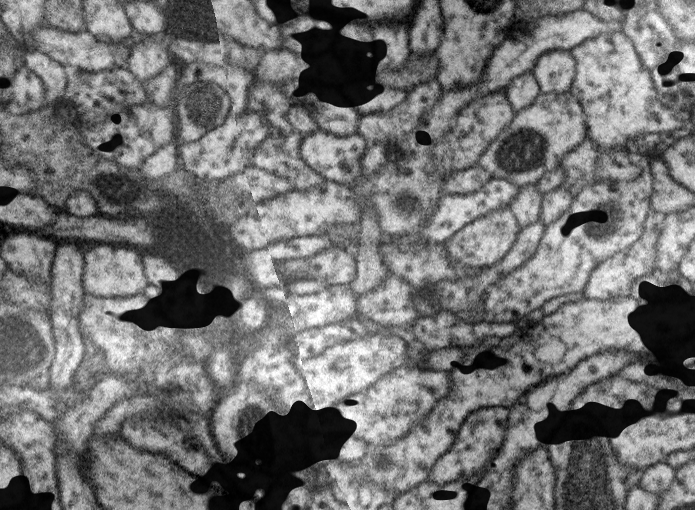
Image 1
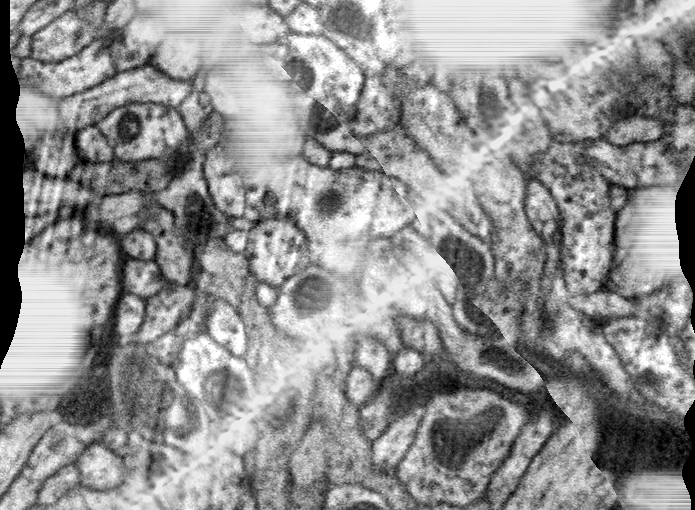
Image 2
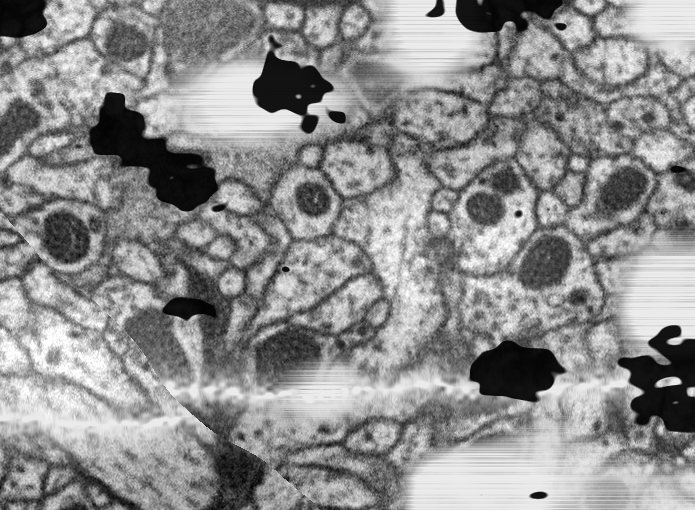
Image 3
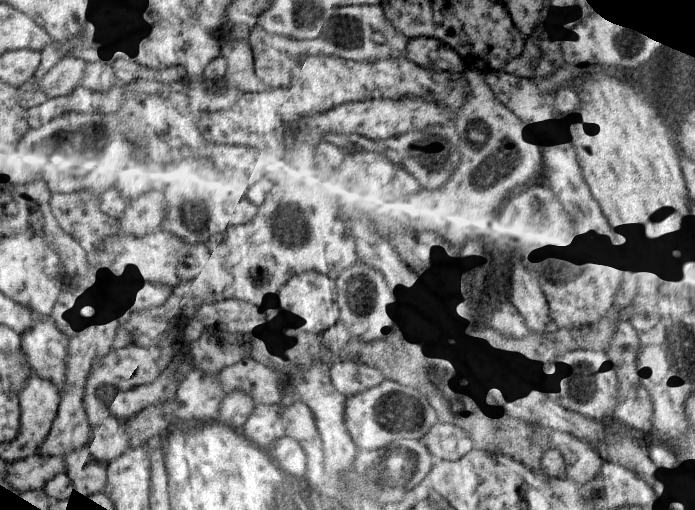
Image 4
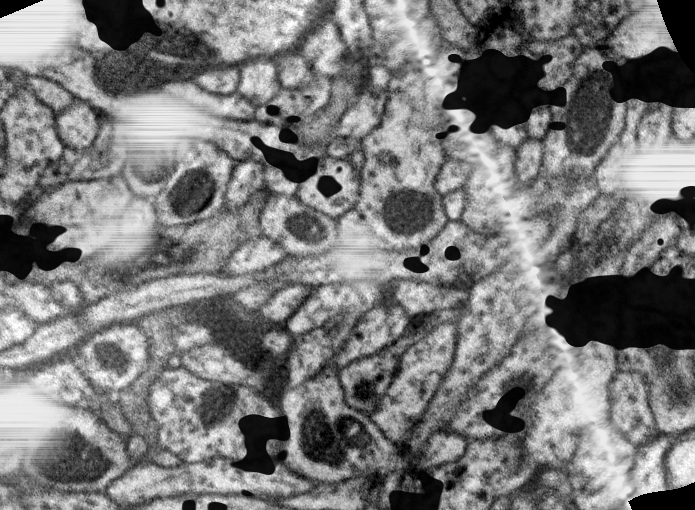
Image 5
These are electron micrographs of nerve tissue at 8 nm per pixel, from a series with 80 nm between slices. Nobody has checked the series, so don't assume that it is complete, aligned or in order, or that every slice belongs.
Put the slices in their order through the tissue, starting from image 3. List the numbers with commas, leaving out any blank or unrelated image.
3, 2, 4, 5, 1

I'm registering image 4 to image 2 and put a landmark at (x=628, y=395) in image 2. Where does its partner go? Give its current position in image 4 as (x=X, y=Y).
(x=628, y=69)

